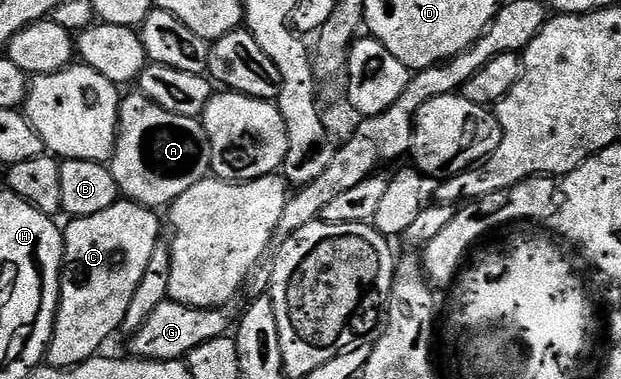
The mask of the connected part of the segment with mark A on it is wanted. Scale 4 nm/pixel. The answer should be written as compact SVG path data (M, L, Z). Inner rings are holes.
M125 93L120 100L120 125L110 169L121 195L149 208L171 207L194 184L209 177L212 153L200 118L178 116L154 104L145 94Z

